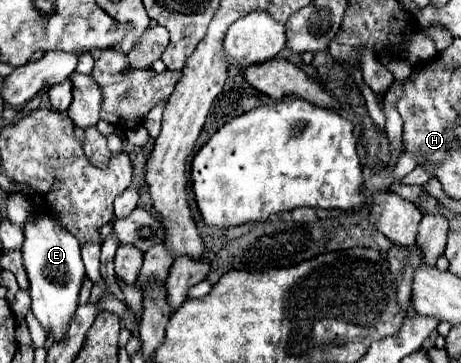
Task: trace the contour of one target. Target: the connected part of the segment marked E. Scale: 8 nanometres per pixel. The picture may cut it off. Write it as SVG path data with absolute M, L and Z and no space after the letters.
M32 209L24 225L24 243L20 247L20 253L30 281L28 291L32 297L32 313L48 329L48 333L54 335L56 341L60 341L66 335L68 323L78 307L78 293L84 279L80 243L74 235L60 227L50 213Z

